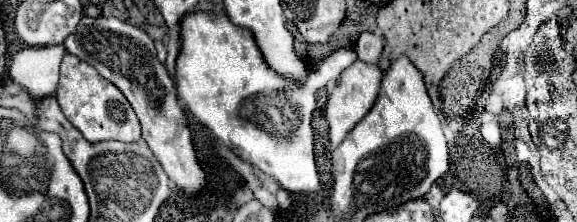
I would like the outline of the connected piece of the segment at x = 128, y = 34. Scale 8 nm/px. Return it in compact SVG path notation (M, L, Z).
M83 16L77 30L65 38L63 46L69 54L89 62L105 80L113 82L125 94L141 122L143 140L153 150L167 176L187 196L199 196L207 184L207 178L197 162L191 132L187 128L187 116L177 102L175 82L167 68L157 60L153 40L147 36L147 32L133 24L121 22L119 18Z

